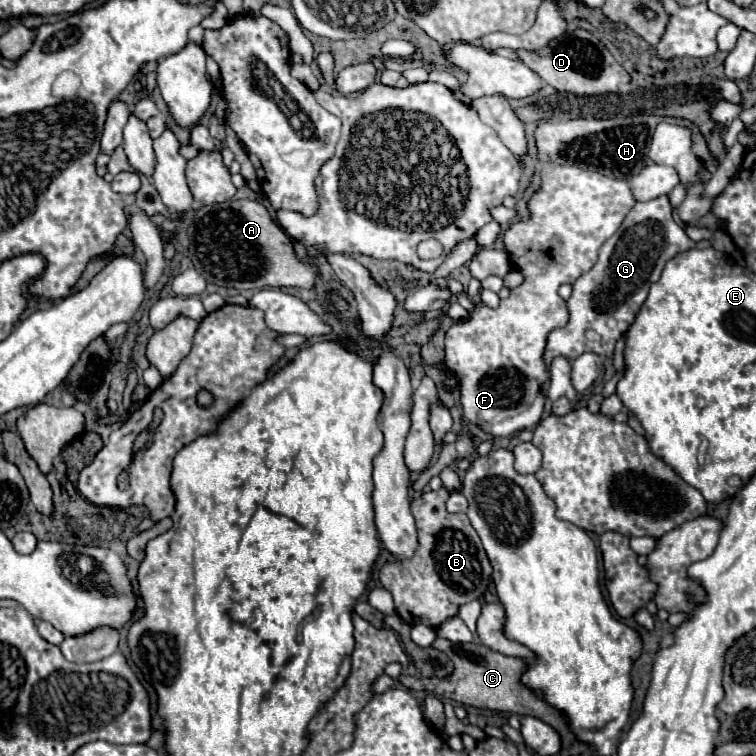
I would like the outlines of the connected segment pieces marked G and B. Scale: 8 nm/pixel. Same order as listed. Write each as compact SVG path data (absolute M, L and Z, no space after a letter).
M668 195L636 203L622 221L620 229L600 247L596 265L572 285L574 291L566 303L570 319L564 327L554 329L546 339L546 371L550 371L556 355L564 355L570 361L586 351L612 357L616 341L634 323L640 305L648 297L650 285L660 279L666 261L692 247L696 247L696 243L674 221Z
M442 487L440 491L426 491L410 503L420 547L410 561L390 561L380 569L380 583L392 593L396 613L410 625L418 621L434 629L440 627L444 621L458 615L460 605L480 599L492 575L492 565L482 541L466 513L446 511L448 495L448 489Z

